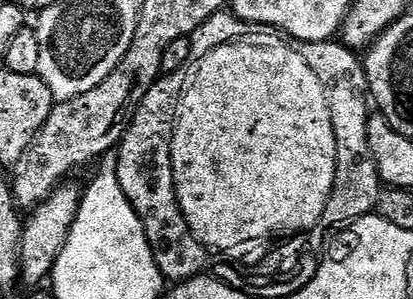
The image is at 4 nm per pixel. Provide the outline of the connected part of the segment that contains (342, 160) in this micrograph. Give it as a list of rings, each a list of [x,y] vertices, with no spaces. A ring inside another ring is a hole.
[[[338,40],[300,42],[296,48],[300,56],[304,56],[308,68],[316,72],[320,84],[324,84],[324,100],[328,100],[328,112],[332,112],[332,132],[336,132],[336,180],[332,184],[332,196],[328,196],[321,225],[342,228],[358,218],[375,213],[378,197],[384,189],[372,148],[368,148],[368,120],[372,113],[372,99],[366,67],[355,51],[343,46]]]

